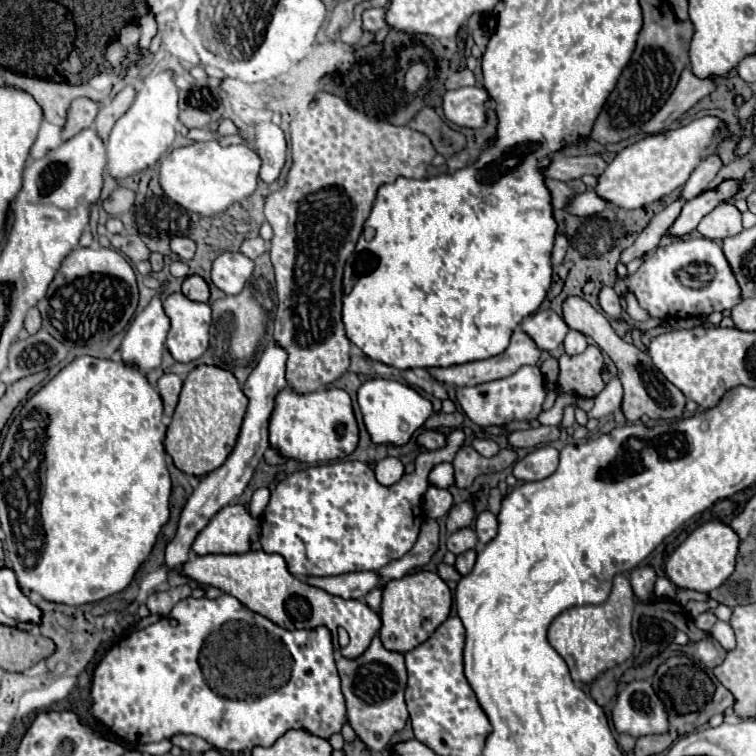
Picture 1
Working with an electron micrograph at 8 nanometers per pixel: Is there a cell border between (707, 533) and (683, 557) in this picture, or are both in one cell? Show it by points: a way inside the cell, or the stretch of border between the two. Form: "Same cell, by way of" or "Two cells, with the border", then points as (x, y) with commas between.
Same cell, by way of (698, 543)

